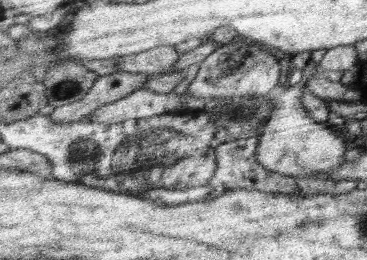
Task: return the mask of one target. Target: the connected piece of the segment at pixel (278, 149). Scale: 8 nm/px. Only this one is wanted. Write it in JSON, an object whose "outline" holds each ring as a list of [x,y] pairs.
{"outline":[[[310,61],[302,70],[301,80],[289,88],[280,89],[272,99],[274,112],[264,125],[261,135],[258,159],[267,170],[296,179],[306,179],[316,174],[331,175],[346,162],[348,145],[340,137],[339,131],[327,123],[318,123],[304,104],[304,90],[313,77],[316,63]]]}

